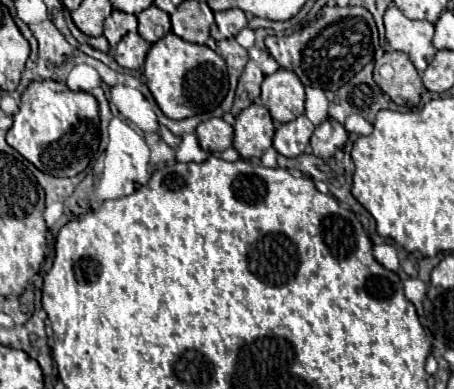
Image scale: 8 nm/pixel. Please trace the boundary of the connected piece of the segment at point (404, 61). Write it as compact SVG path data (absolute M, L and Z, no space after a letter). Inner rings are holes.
M390 50L380 60L376 60L374 82L398 106L414 108L420 104L422 80L404 52Z

